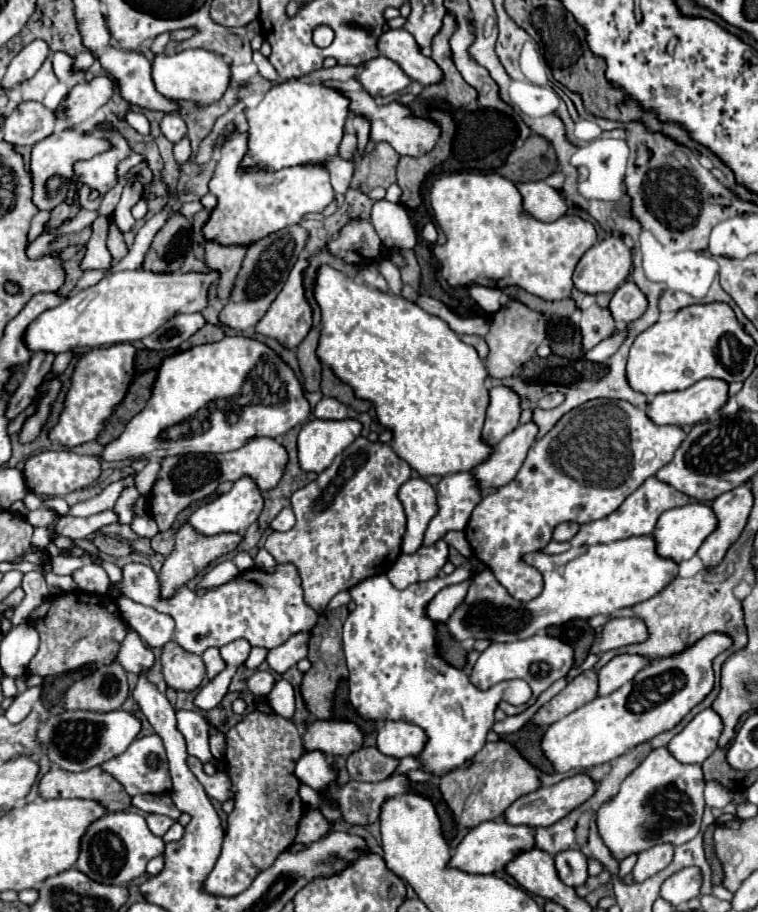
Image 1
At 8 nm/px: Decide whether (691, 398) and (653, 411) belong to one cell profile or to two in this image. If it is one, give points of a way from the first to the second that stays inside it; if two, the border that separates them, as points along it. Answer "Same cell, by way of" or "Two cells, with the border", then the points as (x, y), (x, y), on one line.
Same cell, by way of (673, 409)

